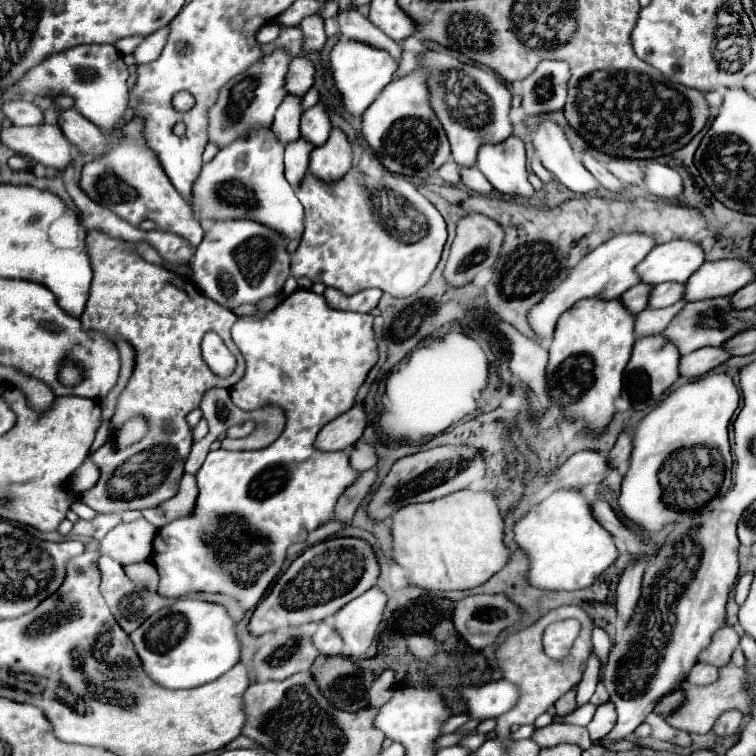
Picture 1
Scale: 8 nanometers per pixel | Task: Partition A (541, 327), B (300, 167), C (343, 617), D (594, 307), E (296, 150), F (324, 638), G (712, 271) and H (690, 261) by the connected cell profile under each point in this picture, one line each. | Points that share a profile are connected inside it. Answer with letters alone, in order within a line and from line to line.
A
B E
C
D
F
G
H

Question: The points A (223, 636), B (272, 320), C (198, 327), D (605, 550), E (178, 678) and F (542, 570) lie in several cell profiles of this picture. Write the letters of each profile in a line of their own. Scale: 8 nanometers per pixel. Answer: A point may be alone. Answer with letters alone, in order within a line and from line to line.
A E
B
C
D F

